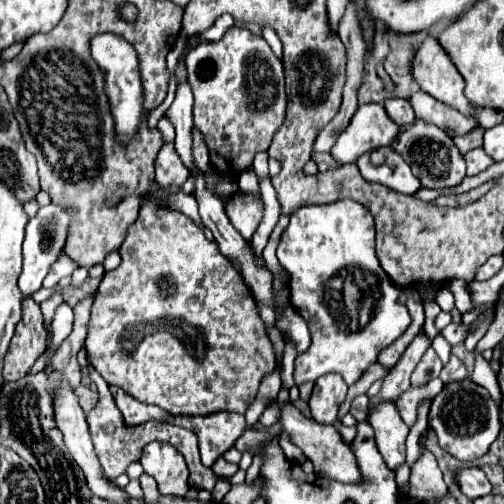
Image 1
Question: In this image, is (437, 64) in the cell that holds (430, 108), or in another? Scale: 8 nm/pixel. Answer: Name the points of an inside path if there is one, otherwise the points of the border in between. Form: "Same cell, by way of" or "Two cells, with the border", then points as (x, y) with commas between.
Two cells, with the border (417, 89), (421, 89), (429, 94), (429, 96), (435, 98), (435, 100), (457, 110), (463, 116), (476, 120), (478, 125)

